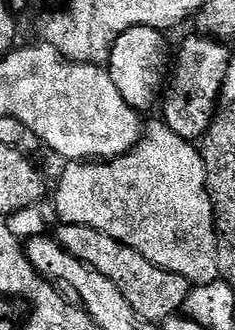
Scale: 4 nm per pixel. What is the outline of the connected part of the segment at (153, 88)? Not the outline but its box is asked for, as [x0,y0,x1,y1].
[106,26,170,112]

